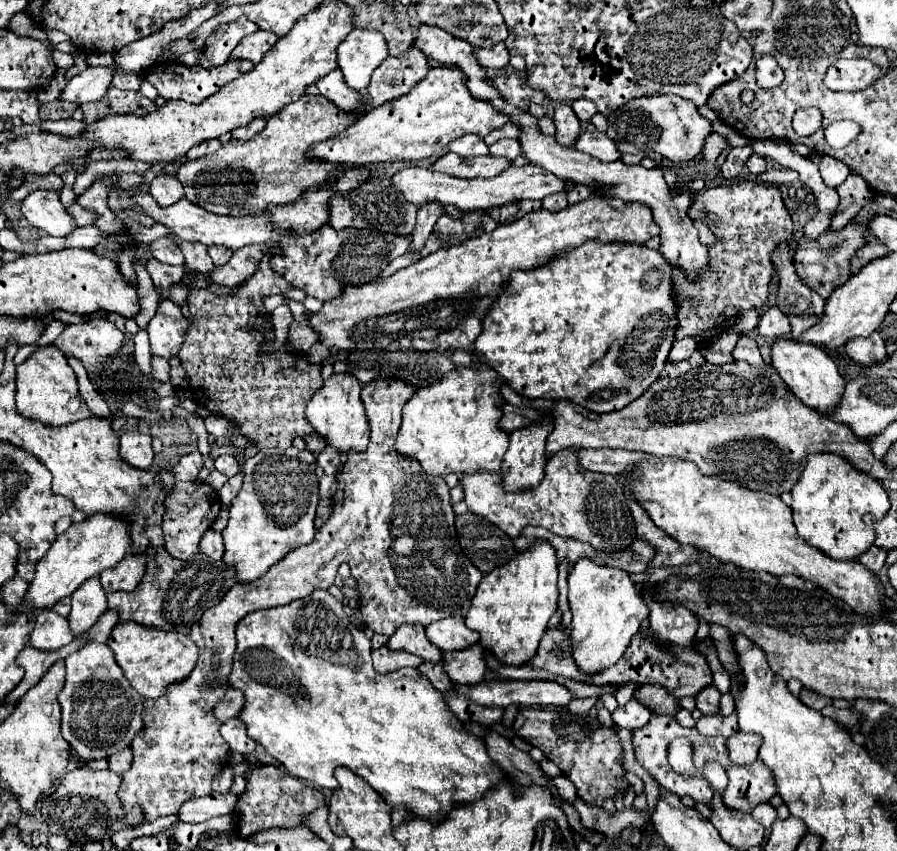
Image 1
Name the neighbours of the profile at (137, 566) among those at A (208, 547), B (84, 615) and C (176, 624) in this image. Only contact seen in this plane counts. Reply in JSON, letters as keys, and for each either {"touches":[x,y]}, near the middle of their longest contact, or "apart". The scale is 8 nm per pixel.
{"A":"apart","B":{"touches":[102,586]},"C":{"touches":[139,581]}}

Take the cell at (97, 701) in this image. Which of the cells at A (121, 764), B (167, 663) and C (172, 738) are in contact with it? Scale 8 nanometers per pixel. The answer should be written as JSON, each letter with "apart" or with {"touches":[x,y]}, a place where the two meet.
{"A":{"touches":[118,752]},"B":{"touches":[125,673]},"C":{"touches":[143,725]}}

